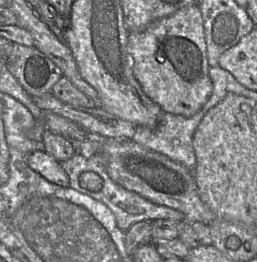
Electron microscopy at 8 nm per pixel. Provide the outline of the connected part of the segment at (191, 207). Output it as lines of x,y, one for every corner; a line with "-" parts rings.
105,139
101,154
107,155
107,172
110,178
126,190
136,192
154,204
182,212
187,222
201,222
209,225
215,219
213,212
200,199
193,172
184,165
145,148
132,139

